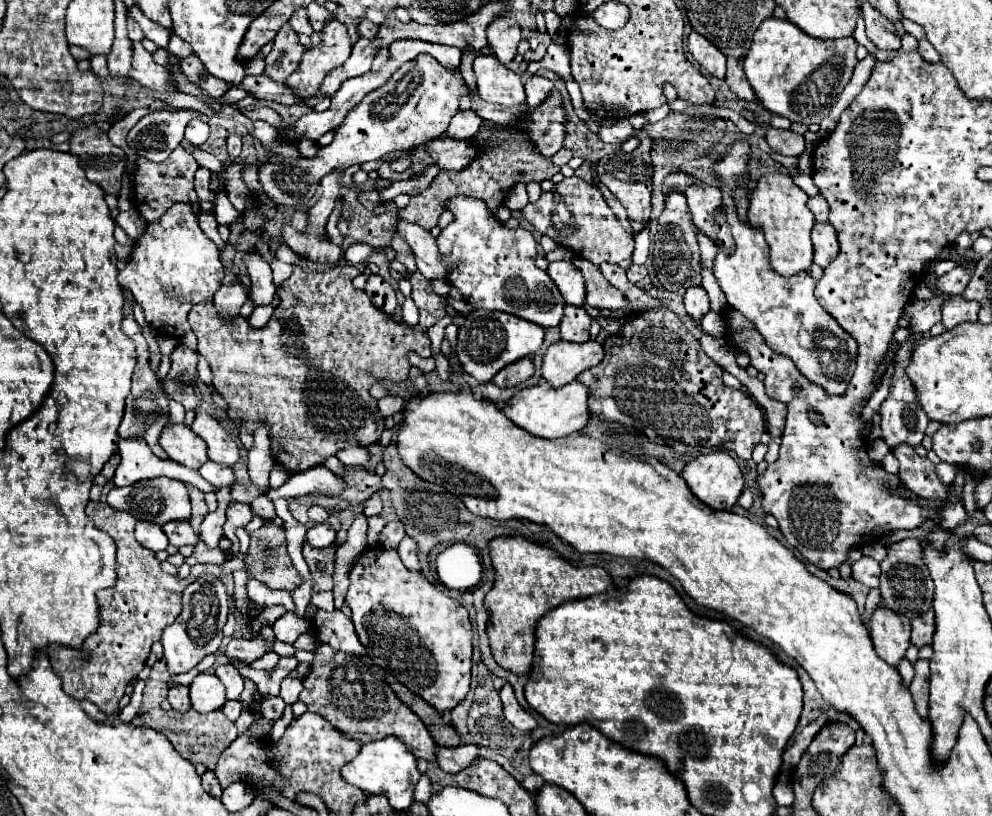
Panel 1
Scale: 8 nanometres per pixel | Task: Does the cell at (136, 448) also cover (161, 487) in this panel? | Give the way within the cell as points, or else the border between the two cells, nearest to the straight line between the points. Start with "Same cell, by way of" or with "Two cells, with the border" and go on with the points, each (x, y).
Two cells, with the border (116, 487), (123, 488), (138, 483), (140, 480), (153, 480), (159, 477), (173, 478), (188, 486)

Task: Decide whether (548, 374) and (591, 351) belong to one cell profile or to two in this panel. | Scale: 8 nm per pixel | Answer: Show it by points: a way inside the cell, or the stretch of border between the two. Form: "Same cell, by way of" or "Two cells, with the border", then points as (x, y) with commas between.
Same cell, by way of (569, 361)

